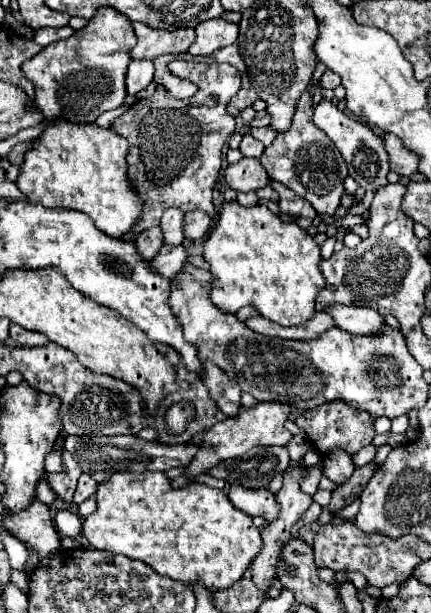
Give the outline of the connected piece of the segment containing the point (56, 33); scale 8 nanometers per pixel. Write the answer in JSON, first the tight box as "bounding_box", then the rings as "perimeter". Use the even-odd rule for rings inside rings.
{"bounding_box":[34,26,74,46],"perimeter":[[[62,26],[62,28],[36,28],[34,32],[34,42],[38,42],[40,46],[48,46],[56,40],[64,40],[68,36],[74,34],[74,30],[70,26]]]}

